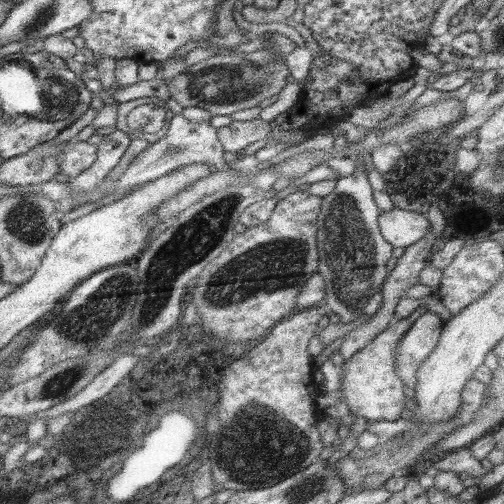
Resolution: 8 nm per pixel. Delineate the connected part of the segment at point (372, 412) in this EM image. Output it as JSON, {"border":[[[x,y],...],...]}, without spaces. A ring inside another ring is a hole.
{"border":[[[421,303],[409,316],[402,319],[394,319],[385,330],[376,334],[359,352],[355,352],[349,360],[344,360],[340,365],[340,386],[333,393],[340,396],[347,404],[353,417],[361,416],[367,420],[388,420],[389,422],[399,419],[399,413],[404,406],[405,394],[399,378],[395,376],[395,346],[404,332],[413,324],[413,321],[426,311],[425,303]]]}

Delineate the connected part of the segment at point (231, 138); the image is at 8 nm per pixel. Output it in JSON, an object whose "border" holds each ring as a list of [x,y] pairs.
{"border":[[[258,117],[247,121],[231,121],[216,130],[216,137],[225,152],[239,152],[247,144],[265,138],[273,127],[272,122]]]}

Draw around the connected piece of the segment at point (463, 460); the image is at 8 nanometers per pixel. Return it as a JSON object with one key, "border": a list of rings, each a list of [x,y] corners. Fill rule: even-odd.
{"border":[[[468,447],[445,452],[443,456],[432,461],[431,466],[438,471],[449,471],[458,474],[467,474],[475,480],[485,476],[488,472],[479,461],[471,454]]]}

